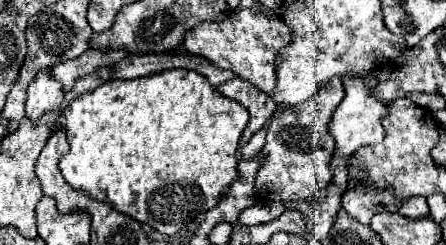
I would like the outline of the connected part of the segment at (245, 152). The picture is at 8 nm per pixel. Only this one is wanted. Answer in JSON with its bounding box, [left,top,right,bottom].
[241,115,274,159]

